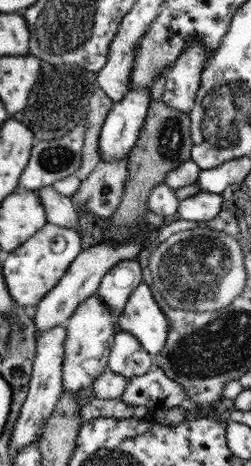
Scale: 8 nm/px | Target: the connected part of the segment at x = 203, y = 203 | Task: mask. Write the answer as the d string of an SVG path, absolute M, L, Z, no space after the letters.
M198 191L194 196L179 201L177 218L182 220L212 220L222 210L223 196L213 192Z

